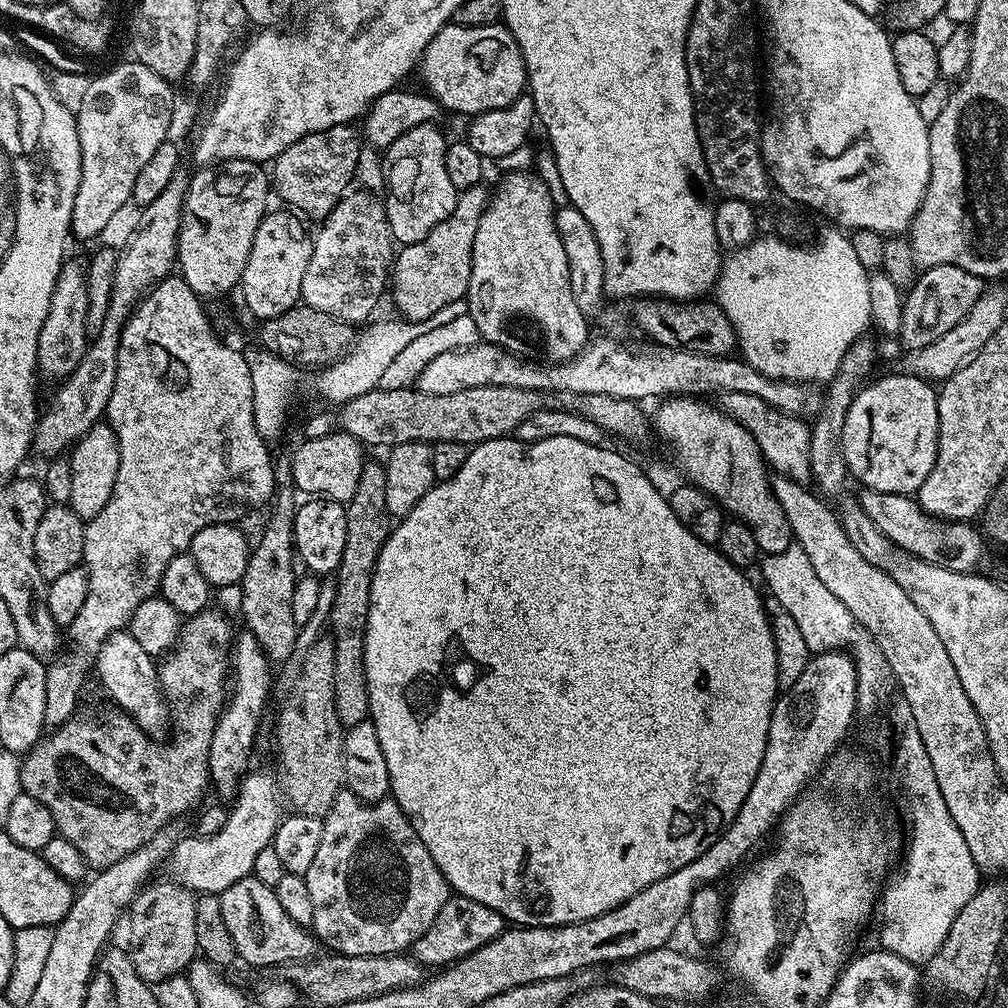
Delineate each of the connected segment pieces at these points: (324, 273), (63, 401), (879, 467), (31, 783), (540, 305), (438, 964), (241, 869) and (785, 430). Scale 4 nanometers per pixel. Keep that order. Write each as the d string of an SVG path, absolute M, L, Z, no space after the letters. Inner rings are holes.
M349 191L319 228L320 233L315 233L312 241L306 275L302 278L300 299L305 305L348 324L363 325L369 319L367 316L379 306L384 288L386 292L384 268L391 269L394 264L394 241L384 201L379 195Z
M177 170L174 178L170 180L170 186L154 198L142 209L139 209L140 217L136 220L136 229L132 232L132 241L128 244L128 252L121 251L116 262L116 273L112 279L112 289L110 290L110 306L106 310L106 318L102 322L102 330L98 330L96 336L91 337L88 349L84 352L82 362L67 380L59 385L60 390L56 394L56 405L48 413L41 415L36 421L36 431L32 434L32 452L35 455L56 458L67 453L75 445L77 440L81 440L107 413L110 394L114 394L114 378L118 378L118 346L120 345L120 335L124 329L125 322L132 316L132 311L140 305L140 301L147 296L148 291L158 282L162 282L170 275L173 275L177 267L176 251L178 250L178 234L182 226L182 214L184 213L184 196L188 193L189 173L184 170Z
M899 375L886 376L874 384L865 383L857 391L842 426L842 454L853 481L861 480L859 483L866 488L912 496L919 493L922 482L930 478L930 470L934 470L934 462L938 458L938 392L929 381L920 376Z
M205 610L199 612L197 616L187 617L183 621L180 636L176 639L176 644L172 647L172 651L167 653L159 661L158 671L160 674L160 688L164 691L164 698L168 701L170 709L170 720L176 724L176 733L172 736L169 744L159 744L159 739L153 738L149 733L142 731L136 725L131 716L125 716L123 712L113 711L113 716L109 718L108 724L103 724L100 720L95 720L92 716L82 716L76 714L71 720L66 721L60 728L53 728L41 740L38 741L33 748L26 753L20 762L20 778L21 789L23 795L30 798L38 798L38 802L42 802L42 806L46 806L50 810L50 814L56 823L56 831L59 835L66 838L66 842L74 842L74 846L82 854L82 858L87 862L89 869L99 870L106 866L114 866L114 862L122 862L122 858L126 858L128 854L134 854L134 850L138 850L146 842L150 842L161 828L167 828L173 823L175 816L184 816L200 799L204 796L204 791L209 791L210 777L208 775L208 755L210 754L210 742L212 735L216 729L216 724L220 720L220 713L226 707L226 693L230 688L230 653L234 648L234 631L230 625L224 621L224 616L220 612L212 612L213 610Z
M535 171L510 173L489 199L488 208L482 214L482 222L478 222L466 297L468 315L474 318L474 326L478 326L481 337L487 343L497 344L515 356L549 366L574 359L590 342L589 317L578 310L578 302L574 302L574 294L570 290L566 250L562 250L562 238L558 238L557 207L550 198L550 190Z
M452 894L449 895L446 906L438 910L438 918L434 918L430 930L426 930L422 938L412 943L410 954L427 969L443 970L449 964L474 954L474 950L486 946L486 942L498 938L498 934L502 934L505 927L504 916L498 914L498 910L490 910L490 906L482 906L482 902L474 902L474 898Z
M249 771L241 779L234 807L229 811L226 826L222 826L218 834L181 835L176 849L166 861L166 868L172 871L171 879L175 883L188 888L193 894L219 894L226 890L226 886L234 886L234 882L252 875L258 854L272 846L276 827L282 819L277 777L273 773L271 776L268 772Z
M725 392L722 400L724 400L722 411L750 432L767 465L775 473L789 476L790 479L802 485L807 485L813 479L810 458L812 429L801 417L791 416L789 412L778 410L770 402L762 402L762 398L754 398L754 394Z

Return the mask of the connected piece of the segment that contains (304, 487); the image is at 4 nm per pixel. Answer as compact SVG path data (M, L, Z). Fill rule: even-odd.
M337 430L321 438L303 439L295 447L293 478L297 489L308 496L327 498L346 504L357 490L366 463L364 446L348 432Z

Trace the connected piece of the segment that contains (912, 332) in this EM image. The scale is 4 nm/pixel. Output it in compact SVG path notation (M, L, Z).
M939 264L923 269L903 297L904 316L901 318L898 340L905 344L908 352L917 352L922 346L930 346L930 342L942 338L942 334L958 326L958 322L970 314L985 290L985 281L958 266Z

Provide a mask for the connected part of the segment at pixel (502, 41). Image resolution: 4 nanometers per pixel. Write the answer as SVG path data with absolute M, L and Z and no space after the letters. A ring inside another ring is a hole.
M450 22L426 46L418 65L418 76L424 79L423 87L441 109L461 112L465 118L480 112L502 110L510 102L525 95L528 71L522 50L503 23L467 28Z

